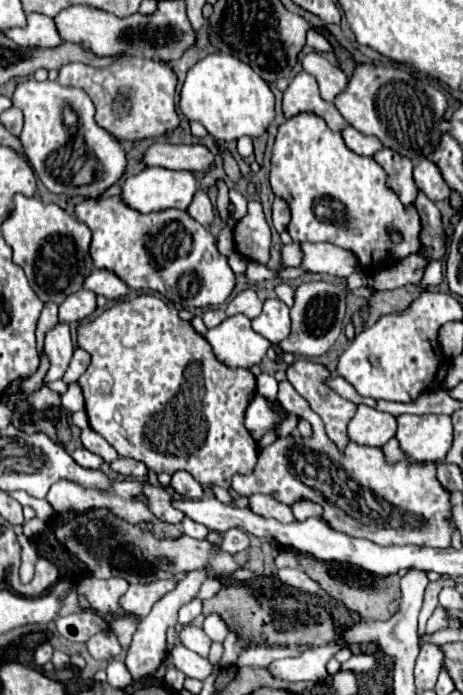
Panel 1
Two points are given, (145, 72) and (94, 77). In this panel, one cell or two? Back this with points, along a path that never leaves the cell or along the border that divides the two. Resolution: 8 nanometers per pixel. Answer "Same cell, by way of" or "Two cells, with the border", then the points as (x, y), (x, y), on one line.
Same cell, by way of (117, 83), (110, 77)

